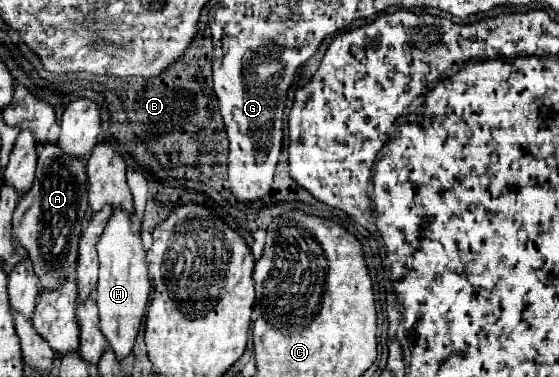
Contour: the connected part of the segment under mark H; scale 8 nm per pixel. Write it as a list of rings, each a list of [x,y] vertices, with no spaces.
[[[121,209],[113,211],[107,227],[97,243],[99,251],[99,281],[97,281],[97,307],[99,307],[99,327],[111,345],[117,359],[125,359],[135,345],[141,321],[145,317],[151,281],[145,263],[145,249],[141,245],[141,235],[133,231],[133,221]]]

